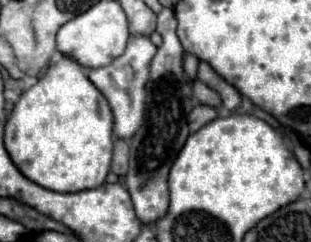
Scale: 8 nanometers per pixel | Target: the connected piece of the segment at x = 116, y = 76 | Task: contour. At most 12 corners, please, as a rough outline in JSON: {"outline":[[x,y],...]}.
{"outline":[[130,36],[122,56],[88,72],[128,140],[144,120],[156,46]]}

